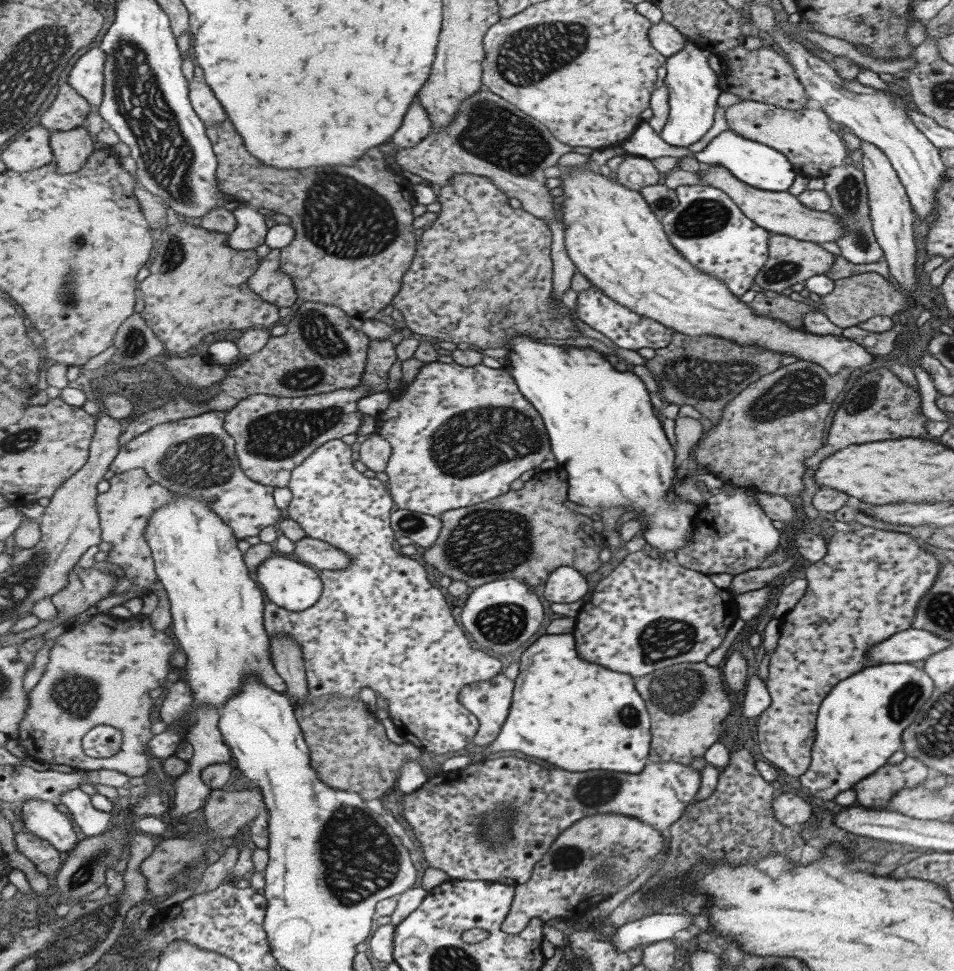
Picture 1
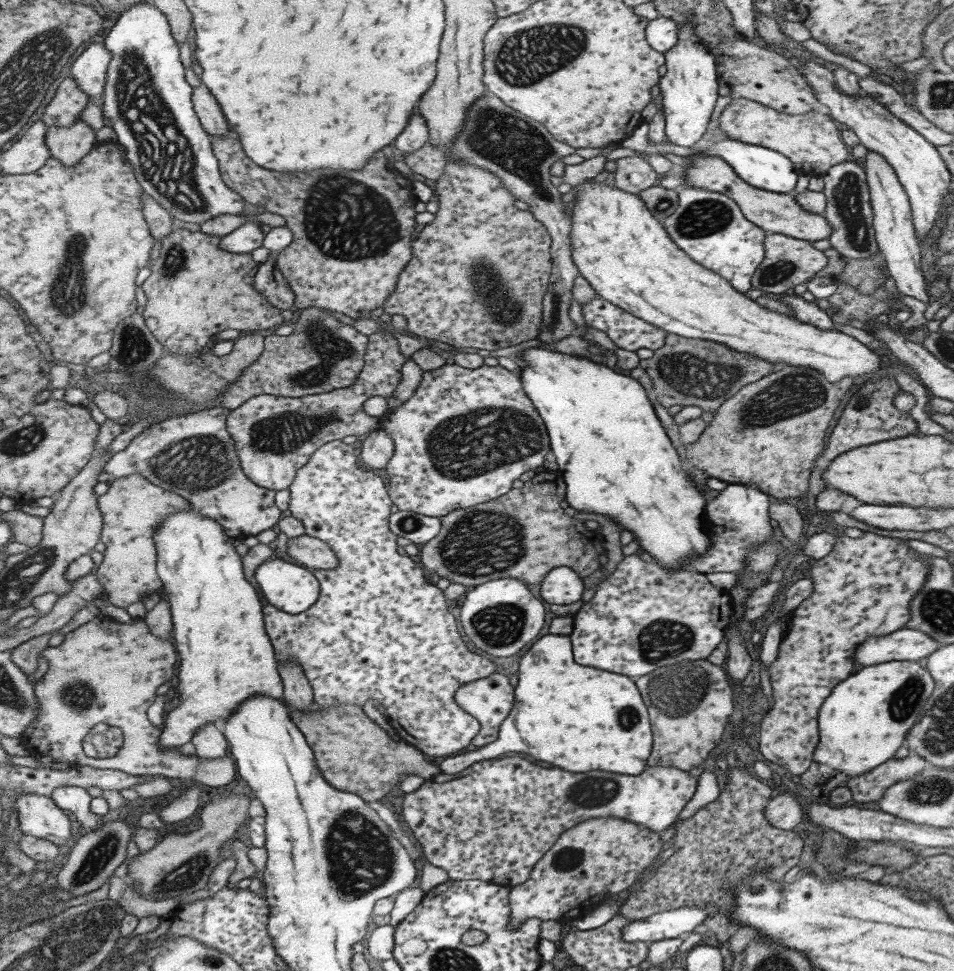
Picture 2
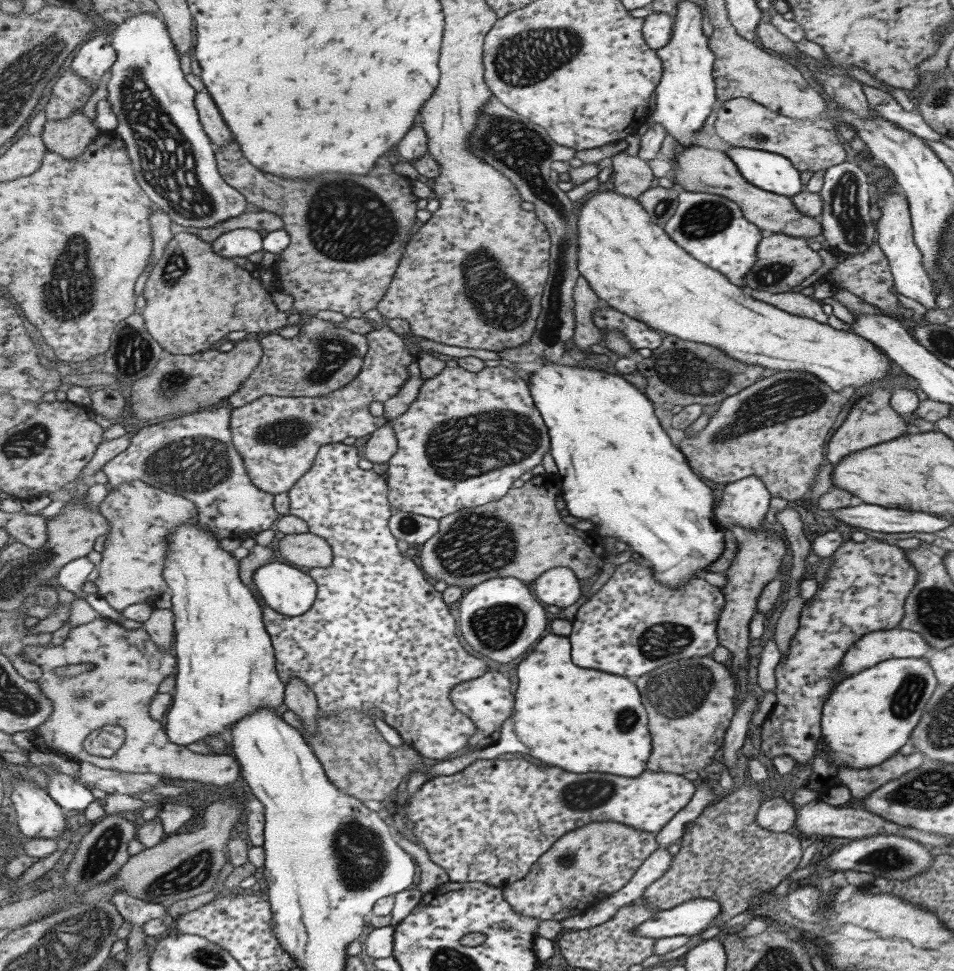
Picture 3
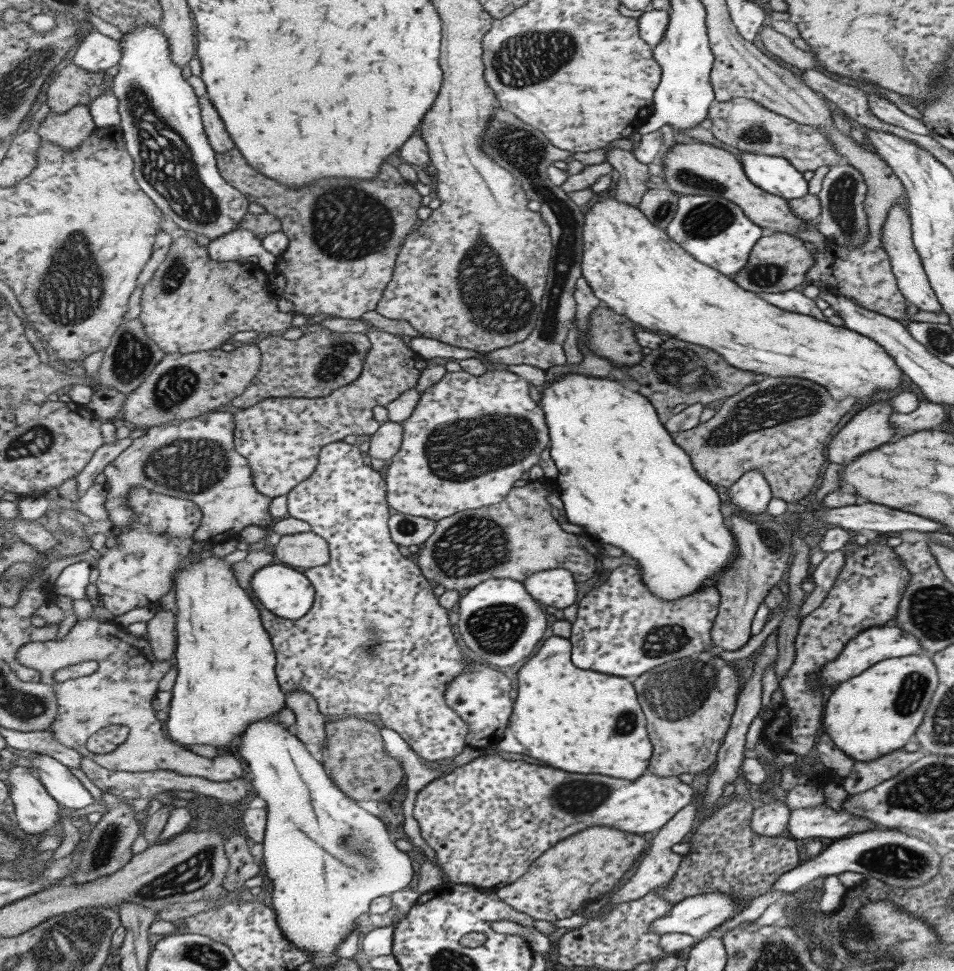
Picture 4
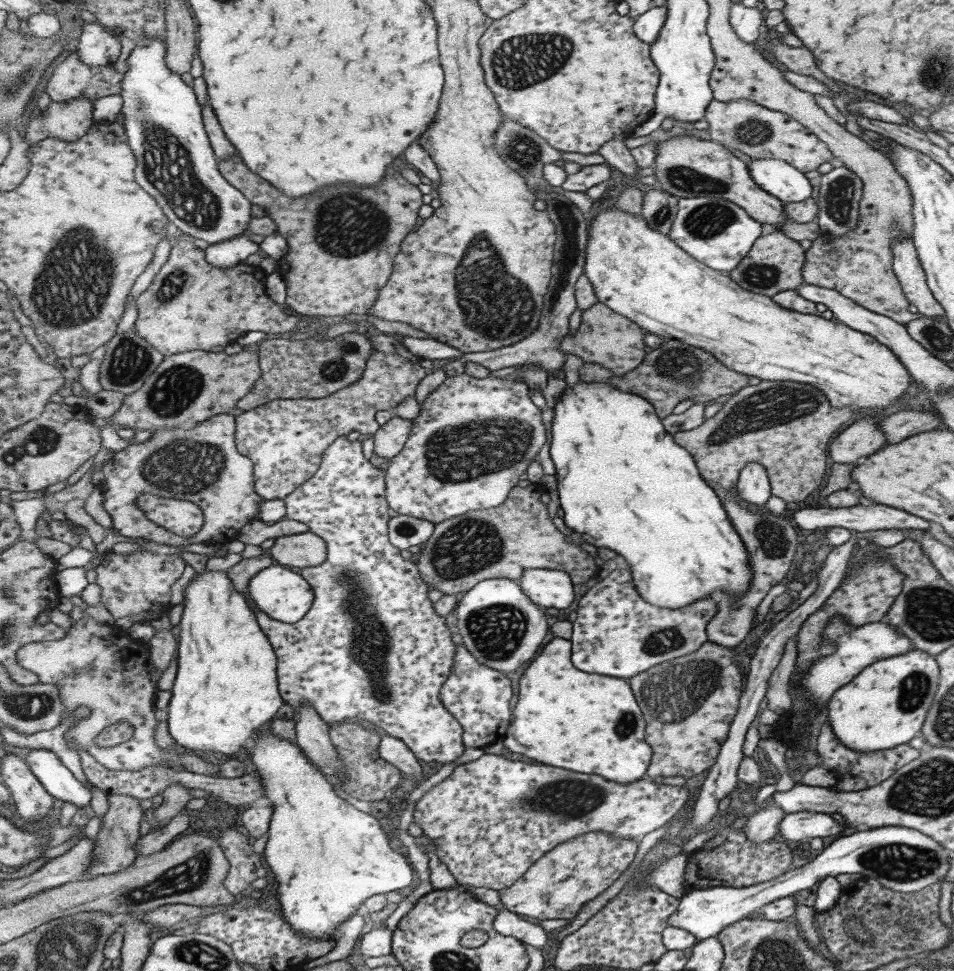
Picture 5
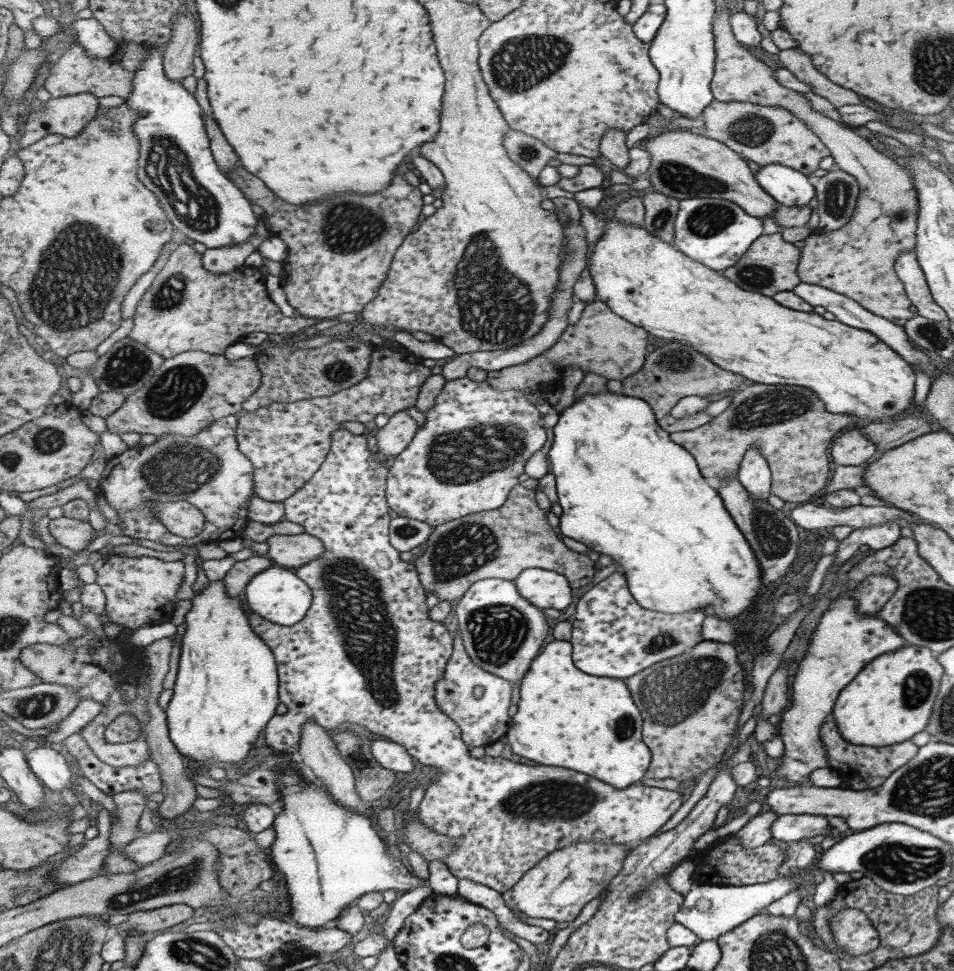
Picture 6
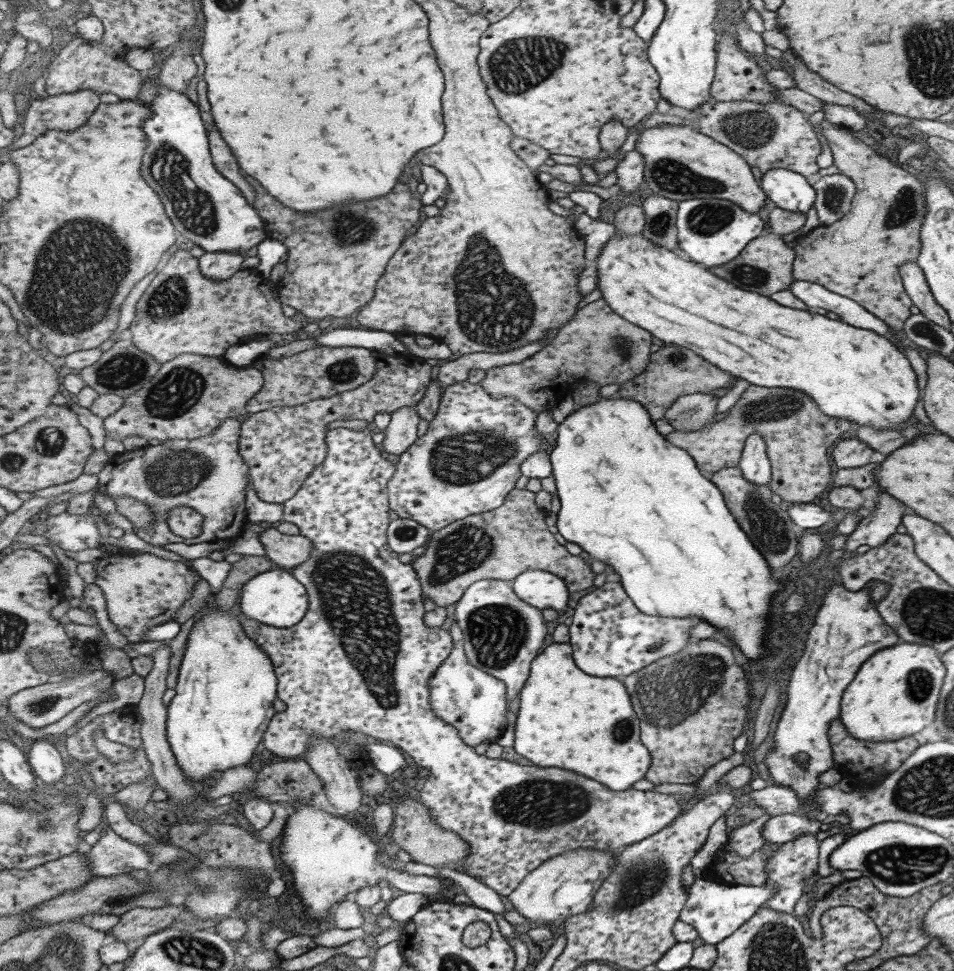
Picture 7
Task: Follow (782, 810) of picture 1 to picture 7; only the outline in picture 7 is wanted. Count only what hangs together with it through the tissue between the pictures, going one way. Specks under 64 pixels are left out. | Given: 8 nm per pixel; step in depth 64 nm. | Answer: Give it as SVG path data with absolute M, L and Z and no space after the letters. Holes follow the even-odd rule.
M759 816L759 818L751 820L749 824L733 830L729 834L729 842L725 844L727 850L735 850L741 856L749 856L755 850L761 850L765 844L765 840L761 838L761 830L767 820L769 820L769 816Z

